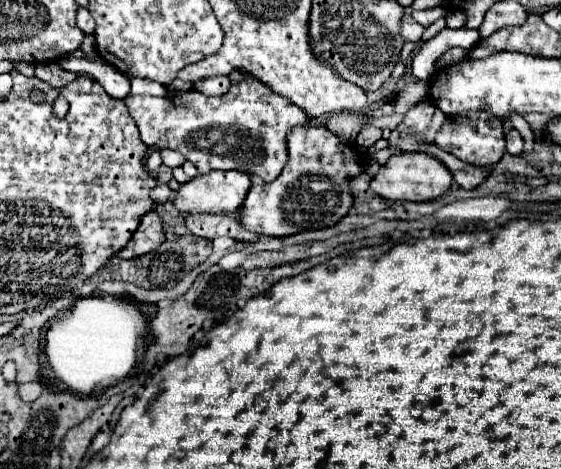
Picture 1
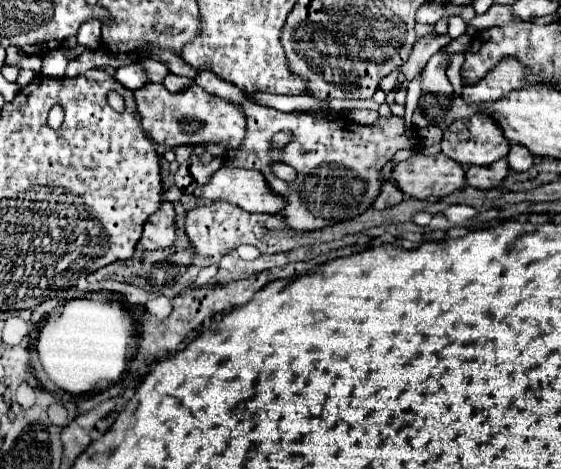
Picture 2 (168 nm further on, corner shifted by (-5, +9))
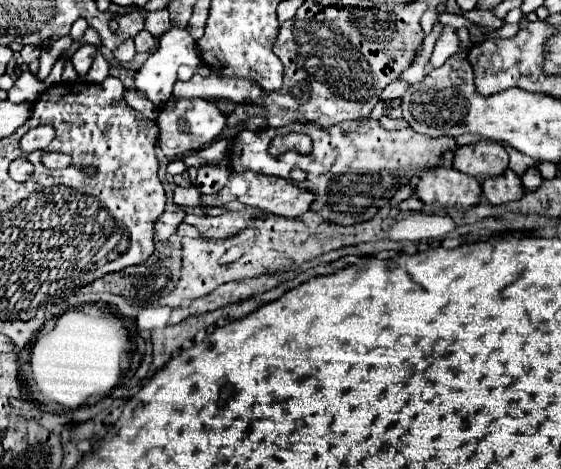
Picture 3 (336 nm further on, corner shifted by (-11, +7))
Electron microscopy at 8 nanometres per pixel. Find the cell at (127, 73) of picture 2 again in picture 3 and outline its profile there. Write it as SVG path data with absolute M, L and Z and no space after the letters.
M171 28L169 32L165 32L159 40L159 48L147 58L147 62L143 64L143 68L137 72L135 76L135 88L145 94L157 108L161 108L169 98L171 98L171 90L173 84L177 80L177 68L179 66L191 66L197 68L197 44L191 38L191 34L187 30L181 28Z

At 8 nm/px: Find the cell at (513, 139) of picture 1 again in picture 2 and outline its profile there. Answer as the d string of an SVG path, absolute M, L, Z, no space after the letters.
M511 146L509 150L509 166L517 172L523 172L523 170L529 170L533 166L533 160L531 160L531 152L525 148L525 146Z

